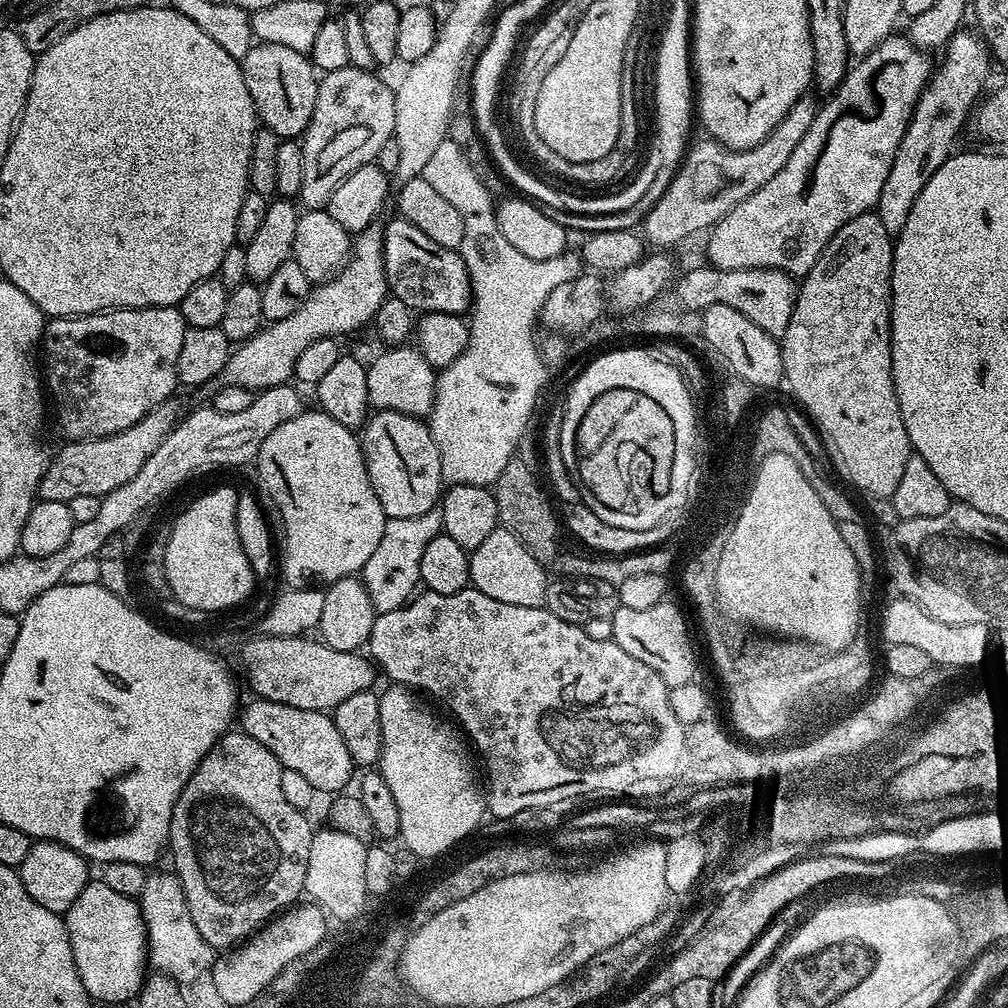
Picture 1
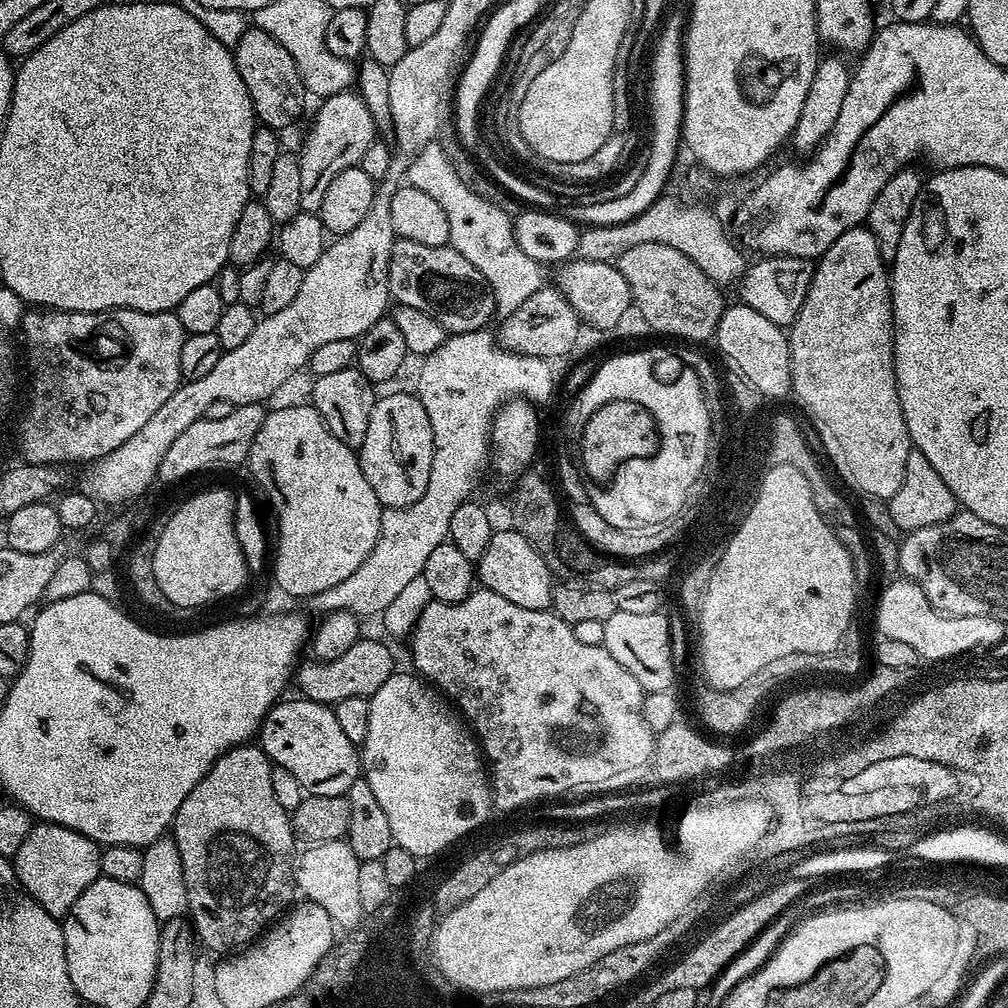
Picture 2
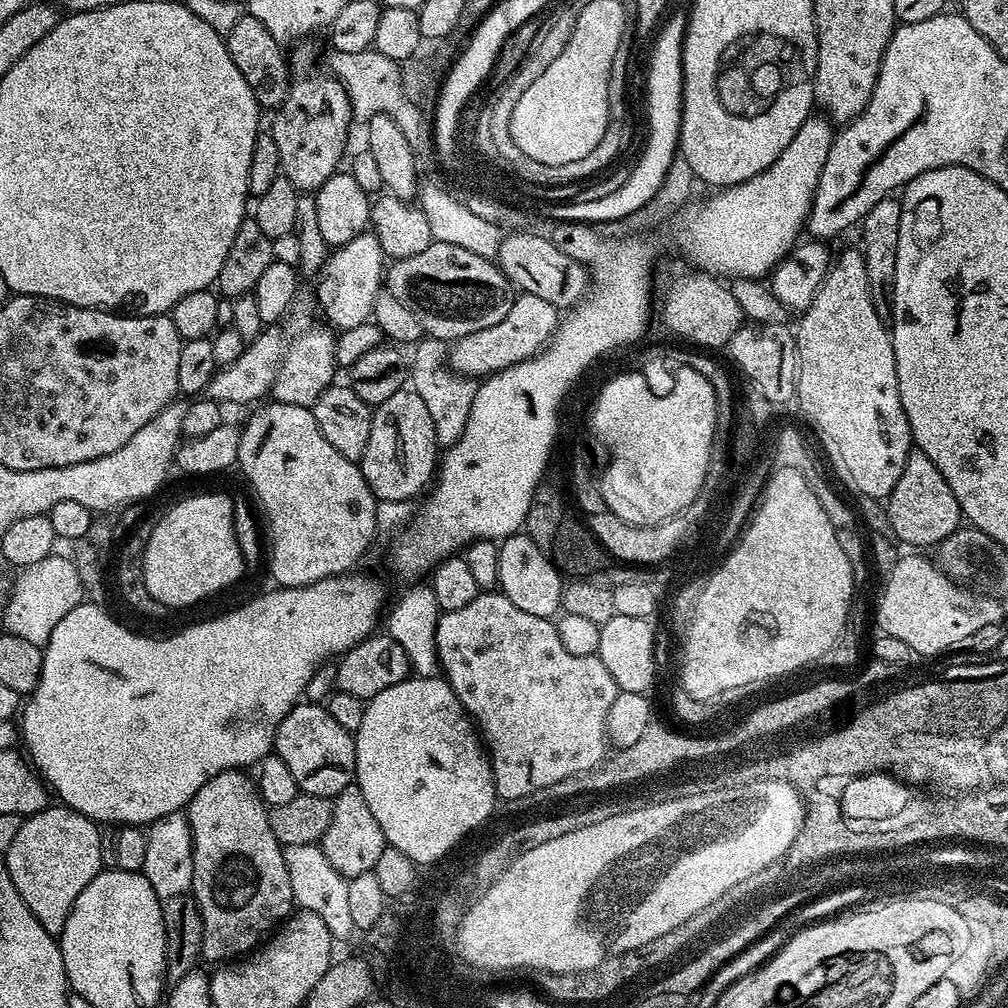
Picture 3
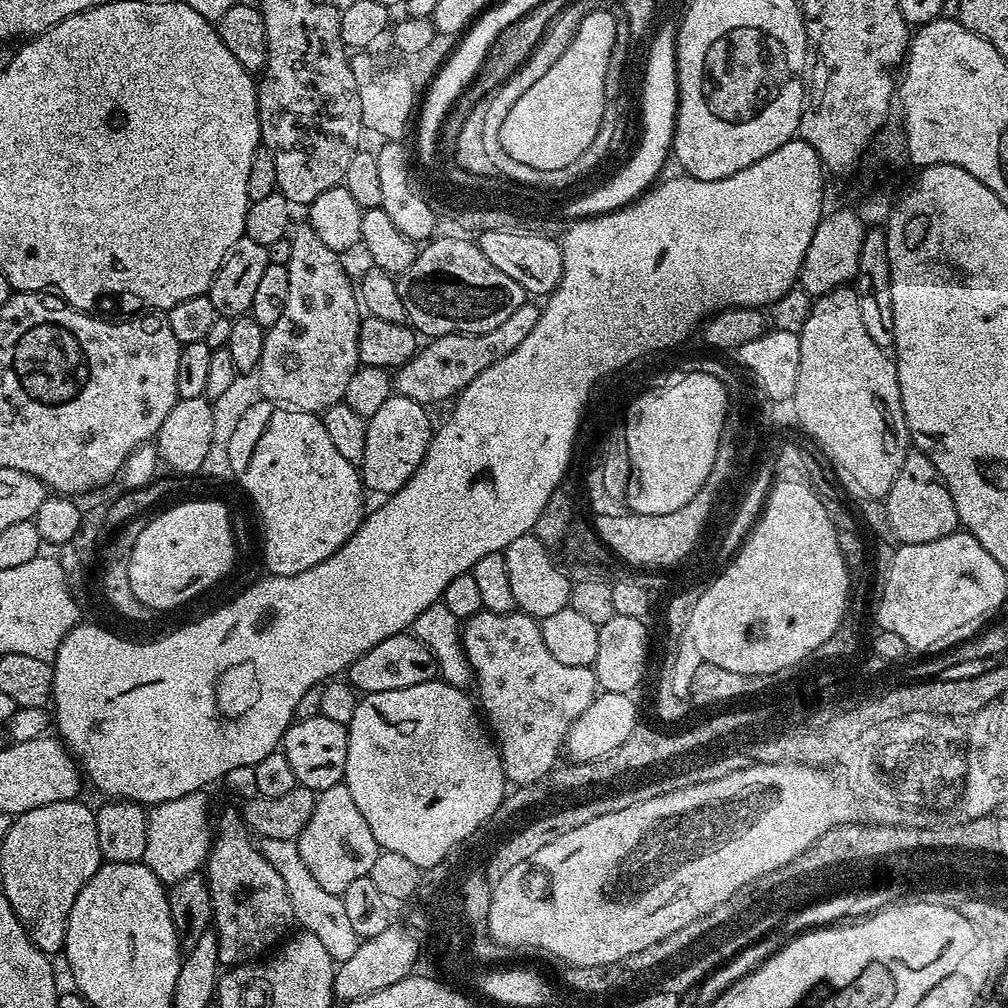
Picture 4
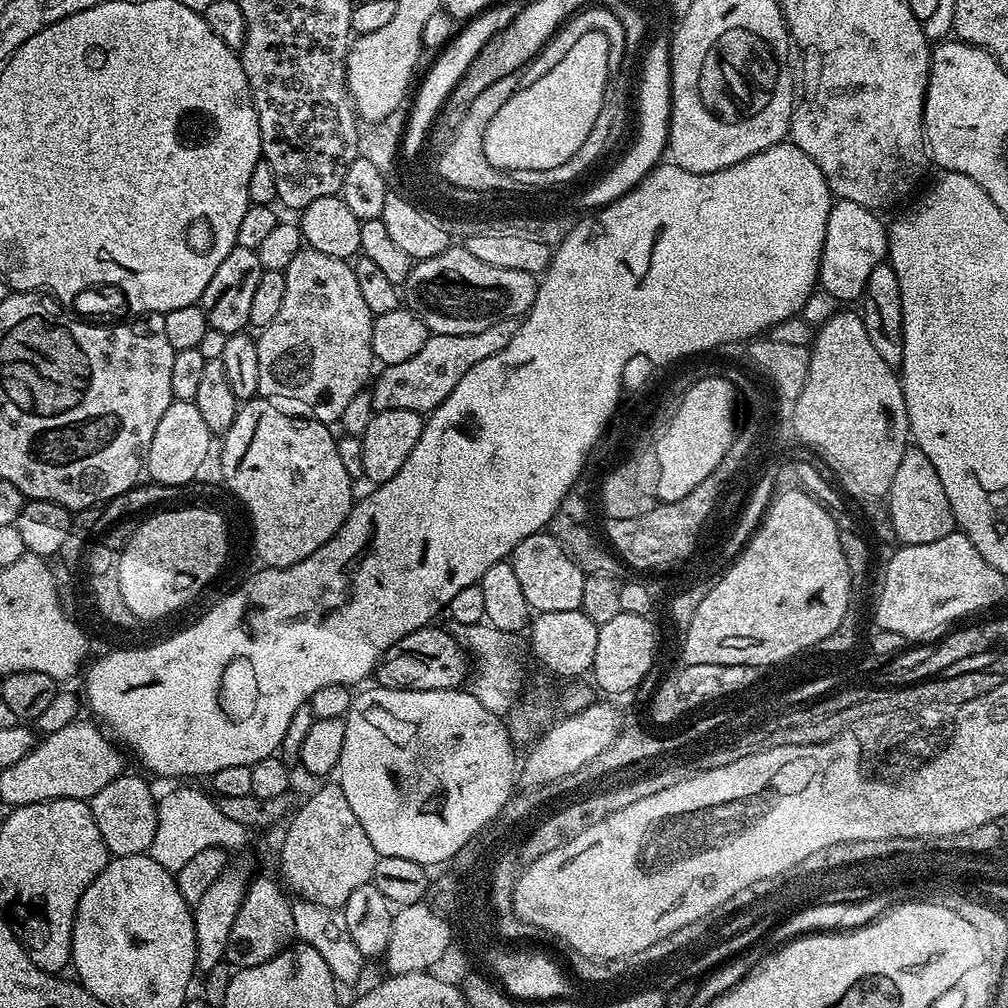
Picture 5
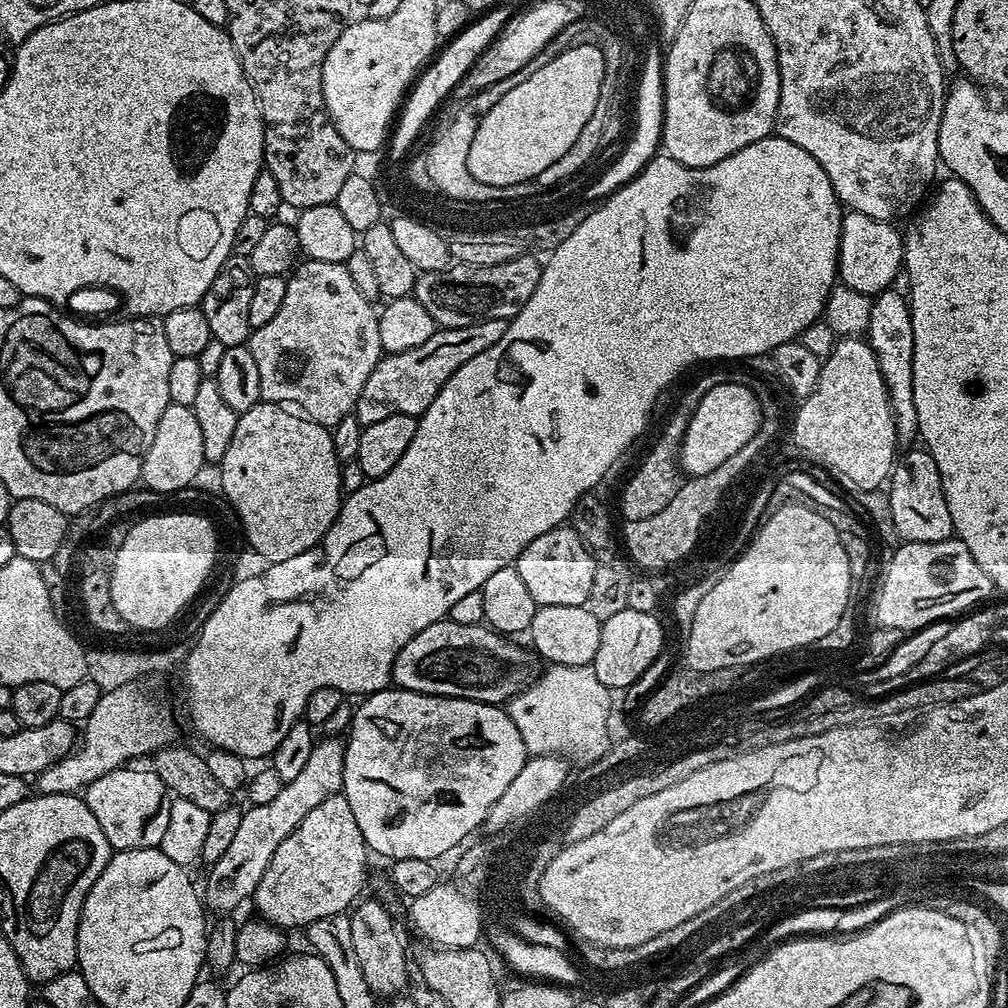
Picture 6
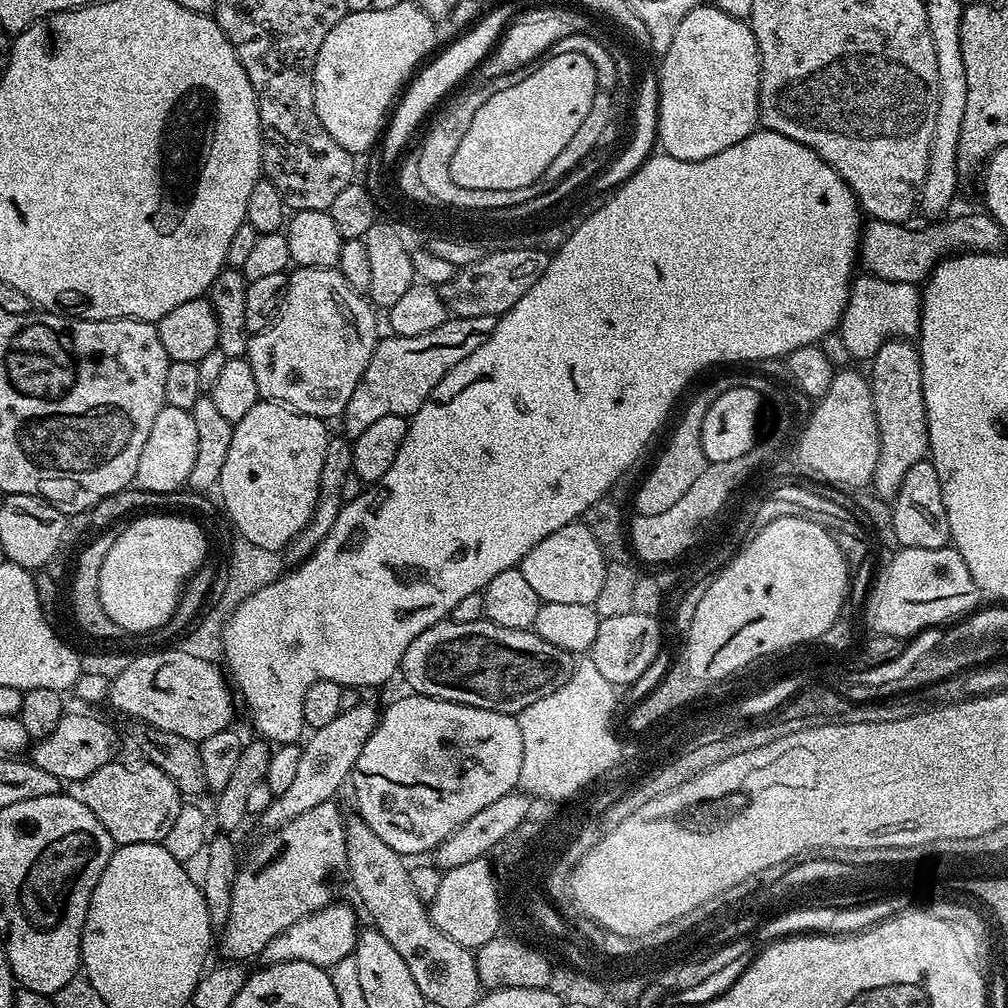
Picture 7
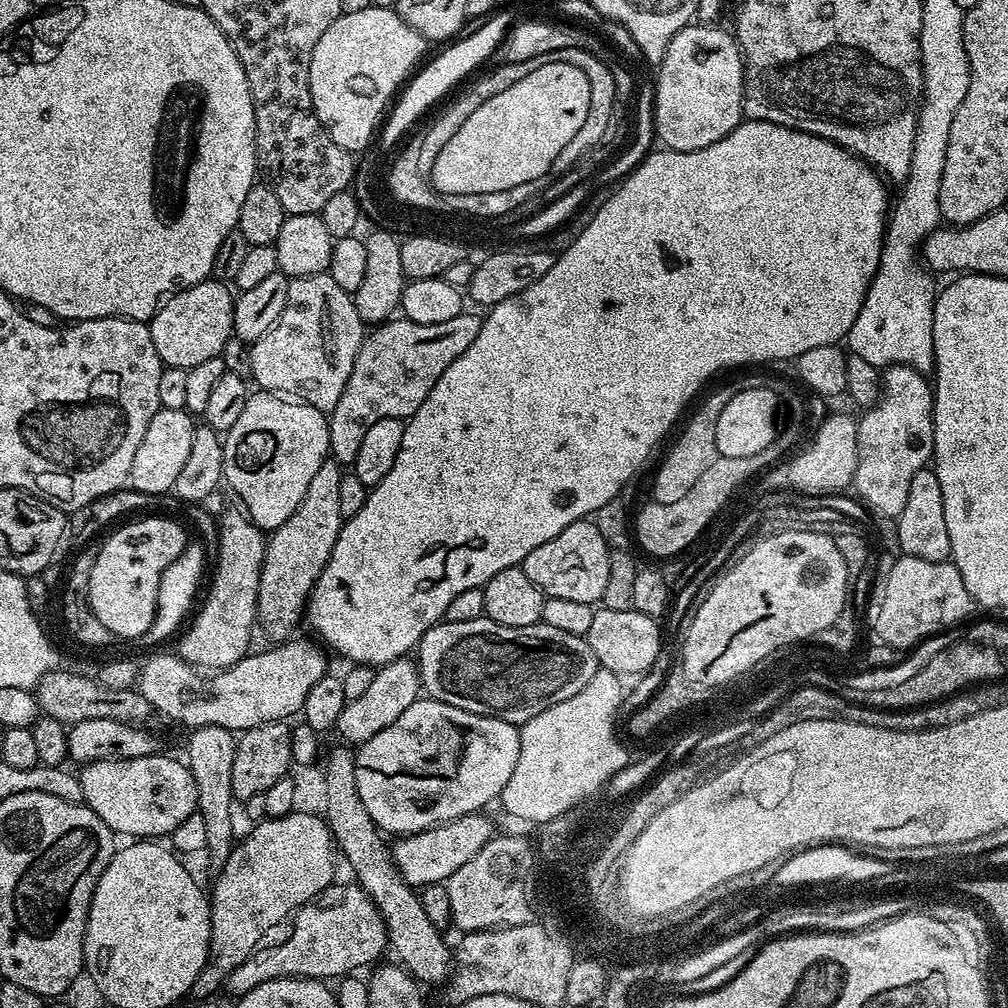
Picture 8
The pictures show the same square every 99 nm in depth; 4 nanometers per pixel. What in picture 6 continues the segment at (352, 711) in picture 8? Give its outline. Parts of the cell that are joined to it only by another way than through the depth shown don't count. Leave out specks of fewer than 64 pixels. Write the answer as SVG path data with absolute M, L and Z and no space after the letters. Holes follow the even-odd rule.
M340 738L324 739L328 740L317 739L314 750L310 750L310 759L306 762L305 768L293 780L285 783L284 788L278 794L278 798L274 798L274 802L269 804L253 803L252 809L241 815L238 831L234 833L230 847L222 853L222 858L218 858L218 862L214 862L207 869L208 885L202 888L202 899L209 913L232 914L232 911L239 904L244 904L247 900L249 903L255 897L258 882L262 882L262 874L266 874L266 866L270 866L270 858L274 858L274 850L278 850L278 846L282 846L282 842L300 825L302 818L306 818L306 814L310 814L310 810L314 810L314 806L322 806L322 802L326 802L326 798L339 796L343 793L345 741Z

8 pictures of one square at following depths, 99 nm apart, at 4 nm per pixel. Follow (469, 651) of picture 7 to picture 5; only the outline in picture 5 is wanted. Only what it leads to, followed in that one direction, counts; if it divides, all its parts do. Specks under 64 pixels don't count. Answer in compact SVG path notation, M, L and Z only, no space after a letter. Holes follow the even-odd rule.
M437 626L419 628L406 638L394 642L380 659L374 680L381 688L403 688L410 691L459 689L468 676L466 649L451 631L443 632Z

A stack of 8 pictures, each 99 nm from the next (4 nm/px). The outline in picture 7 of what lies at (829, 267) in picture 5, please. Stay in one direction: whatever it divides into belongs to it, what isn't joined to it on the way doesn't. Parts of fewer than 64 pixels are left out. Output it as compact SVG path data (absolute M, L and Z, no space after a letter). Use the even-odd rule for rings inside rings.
M980 212L973 216L956 216L953 220L944 218L939 222L929 223L932 224L929 228L912 228L913 226L869 219L860 233L859 263L867 275L890 282L919 285L927 281L941 260L953 254L1004 252L1005 229L1001 228L994 217Z

